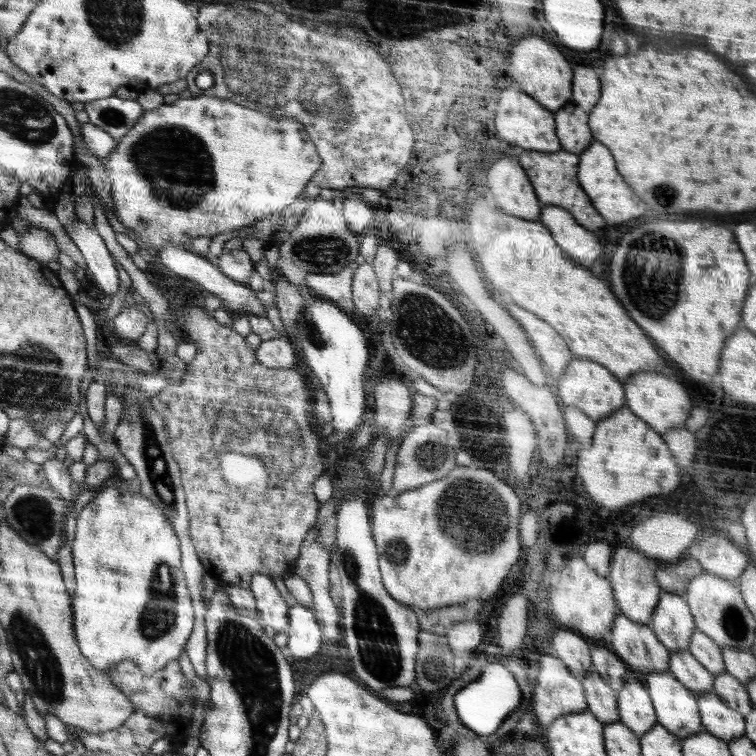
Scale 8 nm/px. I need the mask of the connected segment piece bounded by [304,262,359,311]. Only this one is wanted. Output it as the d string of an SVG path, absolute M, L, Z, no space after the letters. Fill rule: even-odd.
M356 262L348 264L336 274L308 274L304 278L304 284L312 288L316 294L324 296L324 299L332 300L343 311L352 311L355 308L351 293L351 284L355 270L359 267Z

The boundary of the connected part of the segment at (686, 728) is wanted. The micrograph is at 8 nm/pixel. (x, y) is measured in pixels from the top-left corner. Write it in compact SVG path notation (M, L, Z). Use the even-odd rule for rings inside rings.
M669 672L649 673L645 677L657 724L681 740L704 732L695 694Z

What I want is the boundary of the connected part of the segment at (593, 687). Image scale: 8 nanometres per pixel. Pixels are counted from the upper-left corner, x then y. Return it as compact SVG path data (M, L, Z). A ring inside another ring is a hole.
M593 667L581 682L586 698L587 710L594 714L602 725L618 723L618 703L616 692L604 683Z

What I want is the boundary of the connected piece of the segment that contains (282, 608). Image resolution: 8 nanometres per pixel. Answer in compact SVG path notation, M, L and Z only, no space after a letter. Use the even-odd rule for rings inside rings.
M256 573L252 577L249 589L255 596L255 605L260 612L259 621L262 625L273 628L276 633L286 632L289 608L272 578Z

